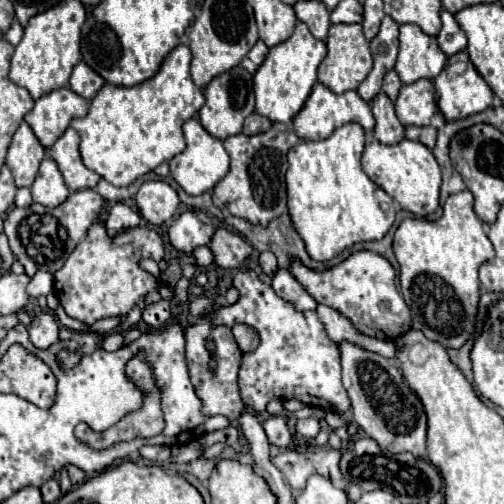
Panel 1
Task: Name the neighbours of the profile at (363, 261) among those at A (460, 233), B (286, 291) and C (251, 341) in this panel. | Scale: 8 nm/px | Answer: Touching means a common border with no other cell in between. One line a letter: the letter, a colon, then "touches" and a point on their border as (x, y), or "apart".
A: touches (404, 300)
B: touches (304, 286)
C: apart

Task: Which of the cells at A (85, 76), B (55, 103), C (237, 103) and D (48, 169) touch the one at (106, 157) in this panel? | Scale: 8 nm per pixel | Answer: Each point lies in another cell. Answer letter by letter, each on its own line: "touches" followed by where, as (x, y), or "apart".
A: touches (97, 92)
B: touches (79, 116)
C: touches (203, 102)
D: apart

